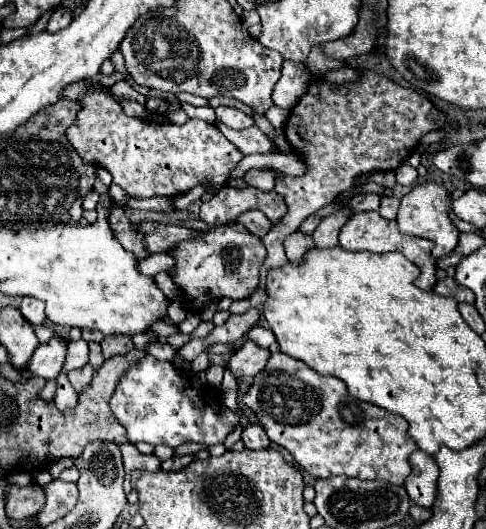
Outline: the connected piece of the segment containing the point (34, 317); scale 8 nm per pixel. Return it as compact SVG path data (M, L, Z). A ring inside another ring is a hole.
M23 297L21 301L21 313L25 315L25 319L33 325L43 325L45 323L45 307L43 301L39 299L31 299L31 297Z

